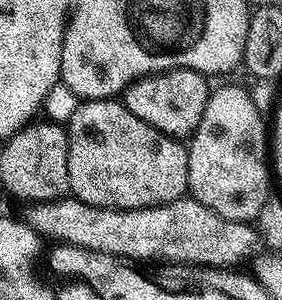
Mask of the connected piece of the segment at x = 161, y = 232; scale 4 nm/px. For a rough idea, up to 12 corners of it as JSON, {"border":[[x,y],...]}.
{"border":[[193,198],[151,208],[40,200],[47,241],[228,268],[260,240]]}

